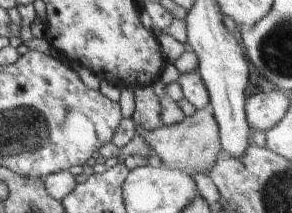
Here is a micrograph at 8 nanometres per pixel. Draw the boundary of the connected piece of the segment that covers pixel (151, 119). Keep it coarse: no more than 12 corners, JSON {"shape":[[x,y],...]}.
{"shape":[[153,85],[134,87],[132,120],[145,131],[161,126]]}

